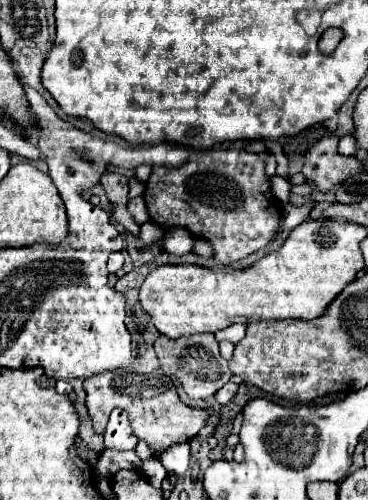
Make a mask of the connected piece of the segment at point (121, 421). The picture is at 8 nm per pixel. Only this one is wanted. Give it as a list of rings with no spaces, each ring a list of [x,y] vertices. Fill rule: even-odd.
[[[115,408],[111,412],[109,424],[107,424],[107,432],[105,432],[105,448],[113,448],[113,450],[135,450],[137,446],[137,436],[133,434],[131,426],[129,426],[129,418],[127,412],[123,412],[121,408]]]

